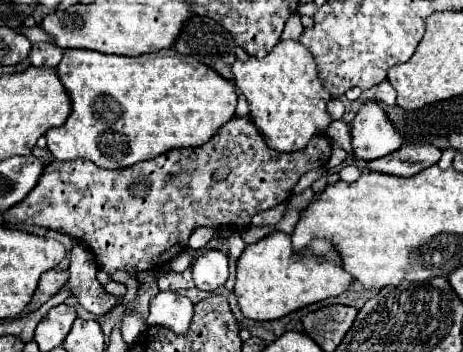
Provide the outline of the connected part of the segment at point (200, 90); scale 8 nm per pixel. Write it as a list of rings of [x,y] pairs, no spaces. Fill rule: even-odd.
[[[173,48],[133,58],[107,56],[91,50],[65,50],[57,76],[71,98],[71,114],[63,126],[45,132],[49,152],[57,160],[83,158],[111,170],[155,158],[171,148],[205,144],[235,114],[237,106],[233,82],[215,74],[209,66],[195,62],[195,58],[183,58]]]

